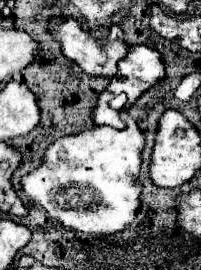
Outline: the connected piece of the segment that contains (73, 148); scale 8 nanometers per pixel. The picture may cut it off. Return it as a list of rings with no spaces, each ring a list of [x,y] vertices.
[[[121,110],[121,120],[125,122],[123,130],[95,124],[87,132],[77,132],[73,136],[57,138],[45,150],[41,164],[33,172],[21,178],[25,196],[33,202],[39,202],[49,212],[49,216],[59,220],[63,226],[91,234],[91,236],[113,234],[123,230],[127,224],[131,224],[139,208],[139,194],[143,188],[141,184],[137,184],[137,176],[139,176],[141,150],[143,150],[145,138],[141,130],[137,128],[137,122],[125,110]]]

